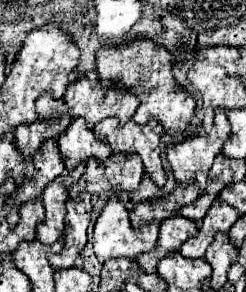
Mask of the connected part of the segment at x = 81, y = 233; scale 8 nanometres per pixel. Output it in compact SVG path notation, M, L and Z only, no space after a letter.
M80 192L80 200L68 200L66 202L66 228L64 228L64 248L60 254L48 254L48 262L52 268L70 268L74 266L78 254L86 246L86 230L90 224L90 214L92 214L92 204L90 204L90 194Z

